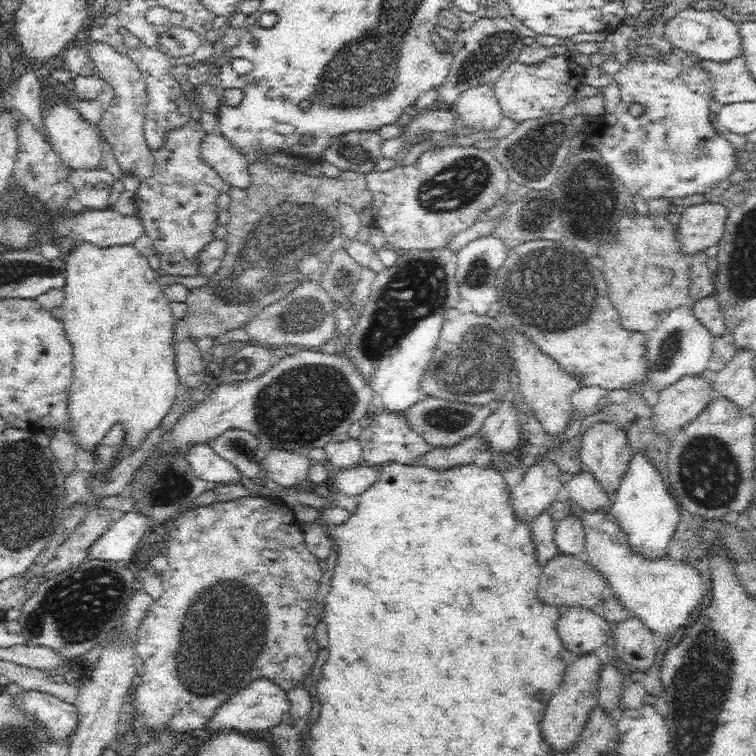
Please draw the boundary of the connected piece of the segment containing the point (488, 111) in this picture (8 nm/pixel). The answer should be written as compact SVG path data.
M476 83L458 96L454 109L464 125L492 131L504 117L494 83Z

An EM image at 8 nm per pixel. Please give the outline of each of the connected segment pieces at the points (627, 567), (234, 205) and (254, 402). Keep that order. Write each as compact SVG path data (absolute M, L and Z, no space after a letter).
M575 507L582 515L585 528L583 556L600 569L609 583L610 593L620 598L634 615L640 616L646 625L664 636L674 636L679 628L693 617L690 610L704 594L704 580L698 568L682 558L674 560L668 553L646 555L636 551L628 539L628 534L618 523L611 511L586 511Z
M256 158L249 162L251 184L248 188L232 185L227 220L229 248L222 266L210 276L205 287L195 288L185 301L184 314L175 321L171 332L172 345L184 340L198 342L202 338L214 340L228 334L234 328L244 328L252 322L264 307L288 294L296 285L308 279L320 280L325 273L330 256L342 247L341 222L337 217L337 206L346 202L356 210L369 206L367 174L358 170L341 170L338 176L310 176L308 171L290 170L276 166L268 158Z
M320 348L297 350L294 354L287 353L284 358L274 360L261 375L252 380L222 385L215 382L206 400L196 405L192 412L180 416L174 429L163 436L162 443L166 449L182 447L186 451L192 441L207 442L228 427L238 427L252 431L266 446L308 452L310 448L320 448L328 442L340 442L348 438L348 428L369 413L374 396L375 388L368 383L368 378L347 351L337 354L326 353Z

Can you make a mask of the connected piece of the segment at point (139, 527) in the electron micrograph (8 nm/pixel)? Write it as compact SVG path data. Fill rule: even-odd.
M133 512L125 513L110 525L108 532L97 538L85 550L84 558L88 560L130 560L142 534L152 525L143 516Z

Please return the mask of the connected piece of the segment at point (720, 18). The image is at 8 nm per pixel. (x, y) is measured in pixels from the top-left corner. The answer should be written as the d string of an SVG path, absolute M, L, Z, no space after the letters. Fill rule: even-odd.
M690 7L679 10L665 24L664 36L674 47L692 51L703 59L725 61L741 54L741 34L737 23L724 16L722 10L695 10Z

